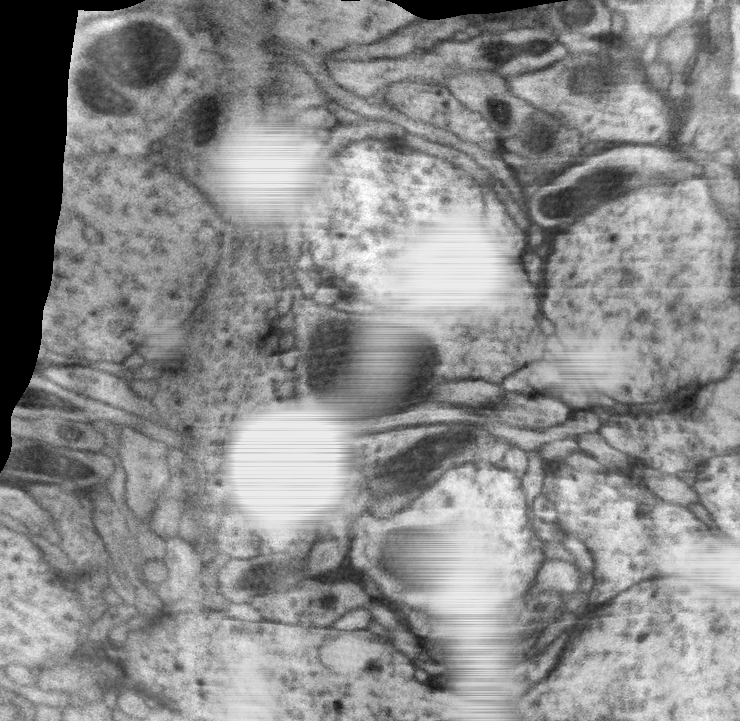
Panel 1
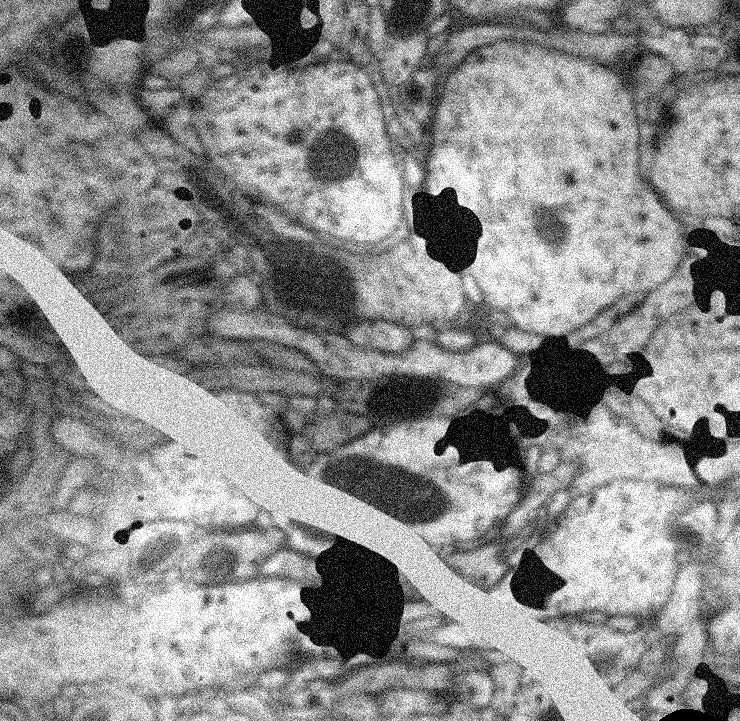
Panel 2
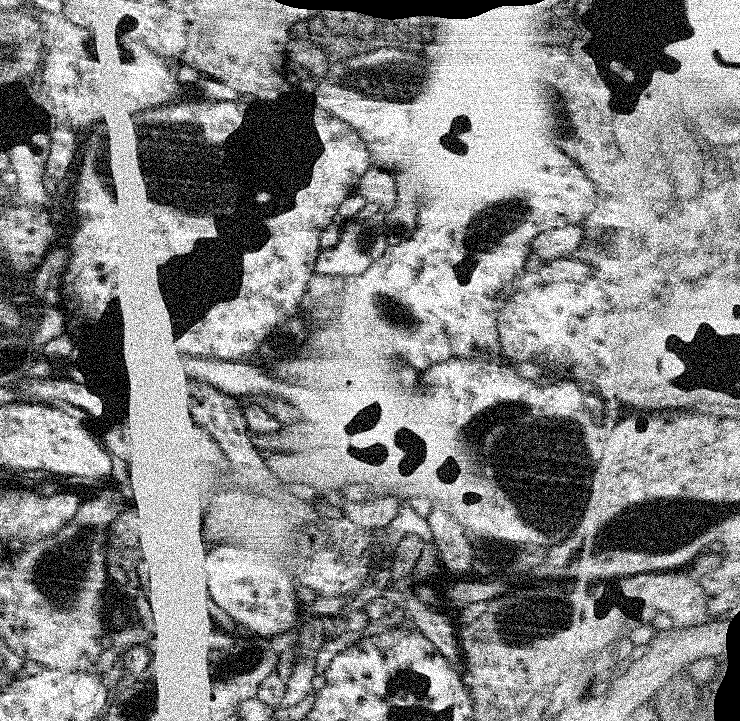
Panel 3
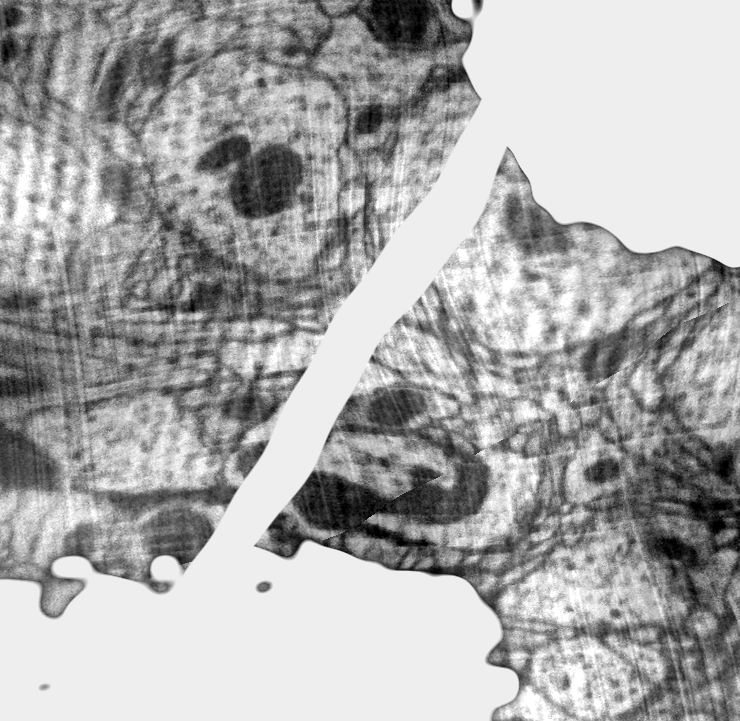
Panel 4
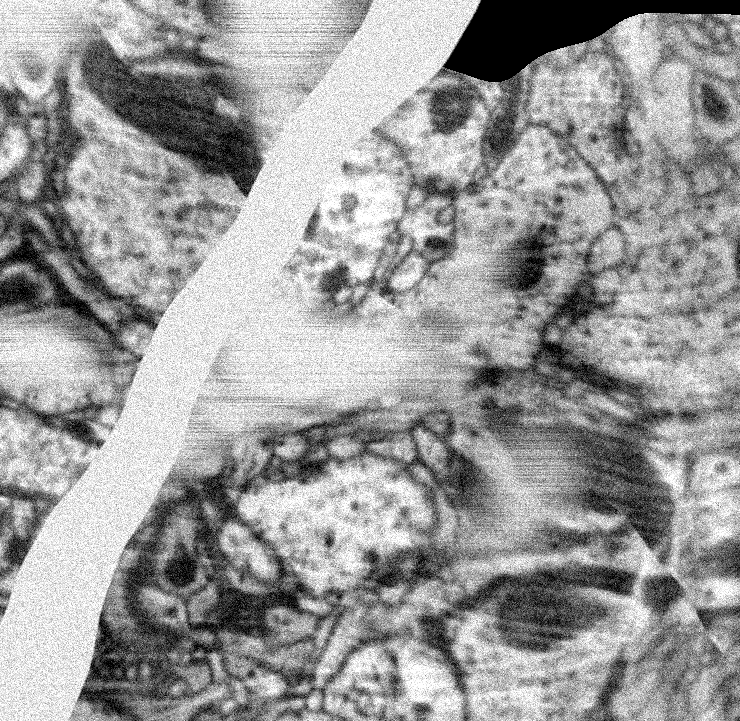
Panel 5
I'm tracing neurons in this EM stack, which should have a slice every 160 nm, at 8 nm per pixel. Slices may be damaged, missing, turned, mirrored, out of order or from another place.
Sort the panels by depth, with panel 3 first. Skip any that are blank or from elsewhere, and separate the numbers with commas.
3, 5, 4, 2, 1

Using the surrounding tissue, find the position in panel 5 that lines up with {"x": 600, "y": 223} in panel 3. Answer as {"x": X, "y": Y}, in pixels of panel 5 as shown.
{"x": 625, "y": 238}

